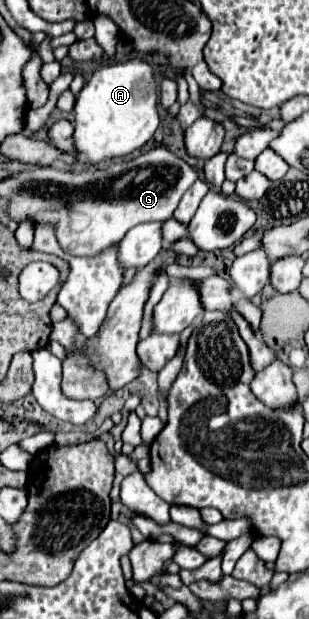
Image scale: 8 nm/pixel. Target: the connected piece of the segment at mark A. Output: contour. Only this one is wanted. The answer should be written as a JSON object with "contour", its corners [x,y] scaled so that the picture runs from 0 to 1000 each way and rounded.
{"contour":[[[427,94],[311,110],[246,155],[239,233],[252,249],[278,252],[278,268],[460,239],[498,220],[511,200],[511,139],[492,107],[466,97]]]}

